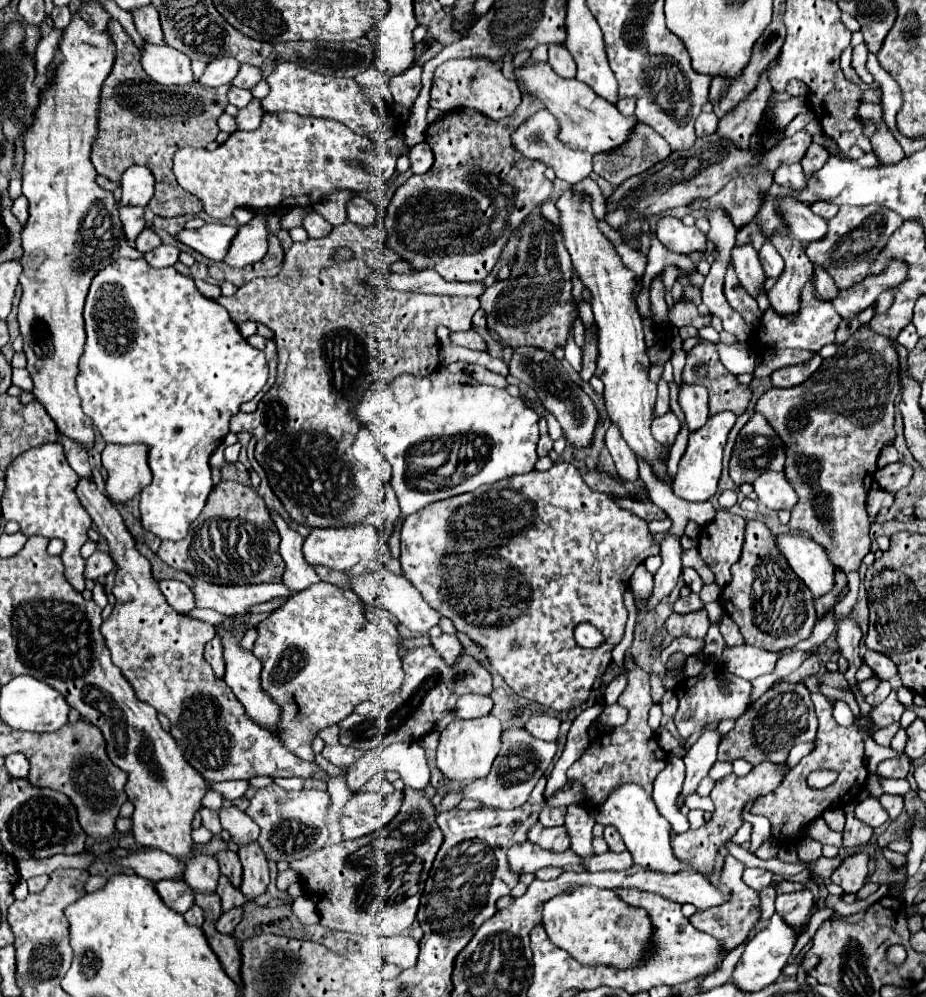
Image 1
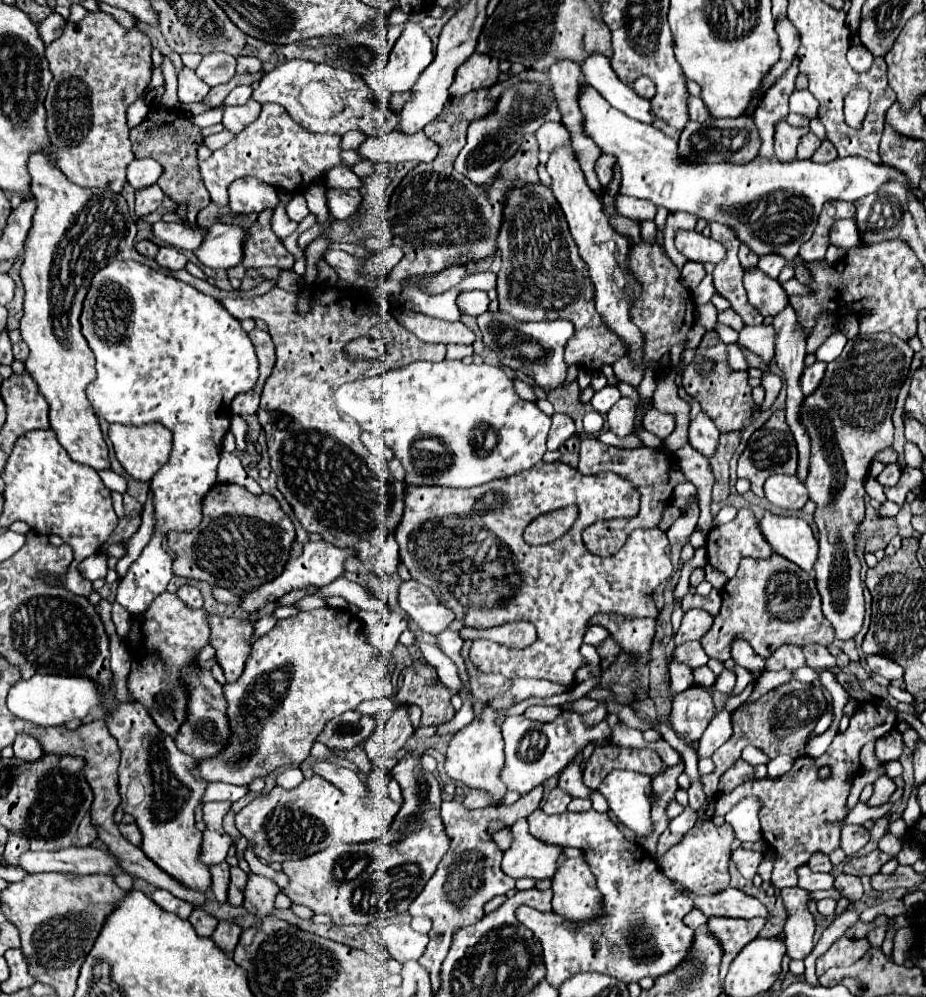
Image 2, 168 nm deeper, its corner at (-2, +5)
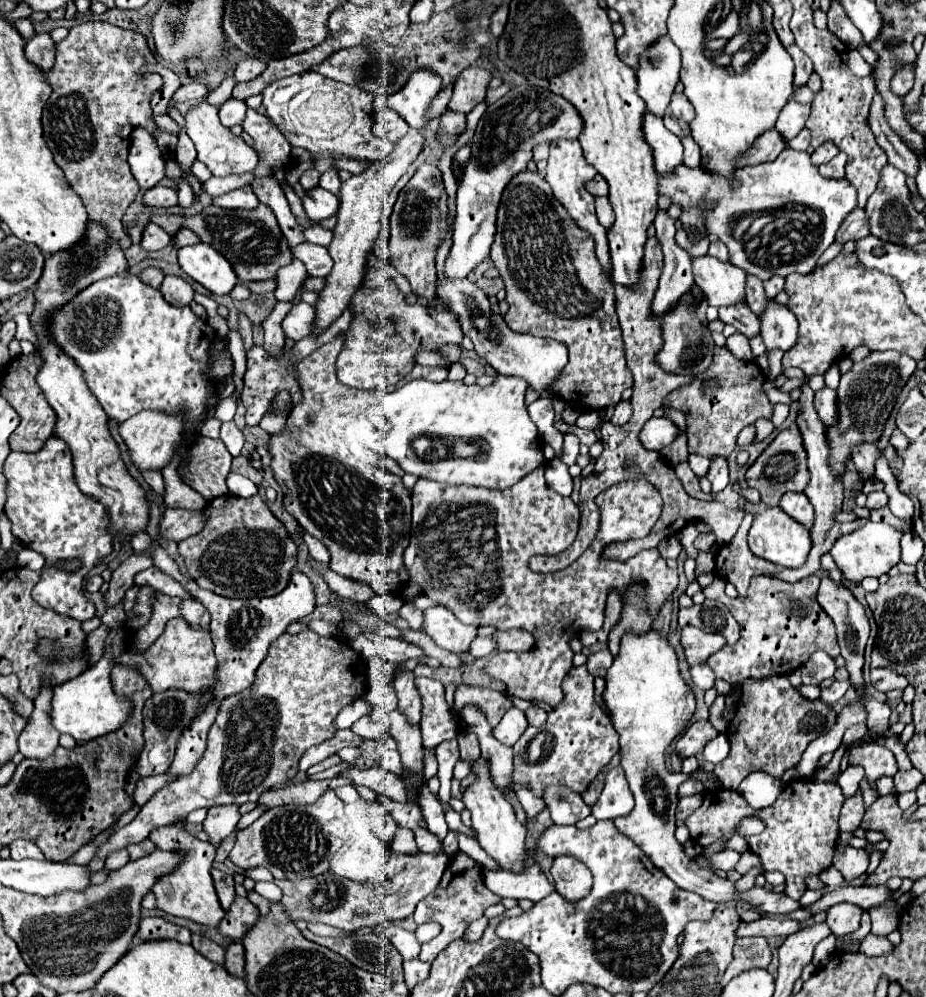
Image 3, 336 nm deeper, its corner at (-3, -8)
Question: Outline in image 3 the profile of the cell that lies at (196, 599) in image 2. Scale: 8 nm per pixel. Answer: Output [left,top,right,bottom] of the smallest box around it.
[181,599,209,627]

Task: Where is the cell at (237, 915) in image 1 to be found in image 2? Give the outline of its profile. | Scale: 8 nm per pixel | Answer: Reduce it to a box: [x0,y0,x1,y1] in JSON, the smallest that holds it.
[212,922,242,952]

